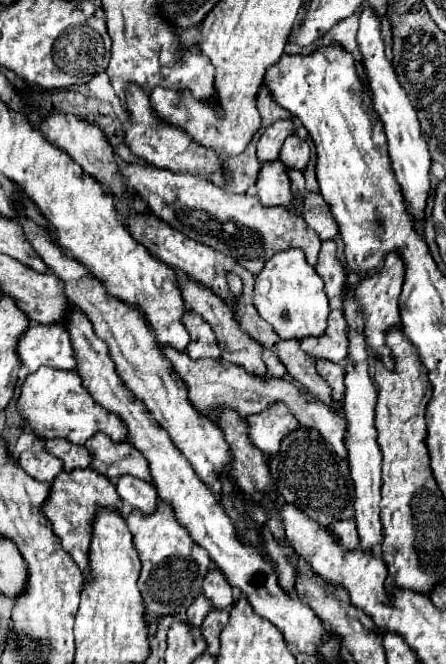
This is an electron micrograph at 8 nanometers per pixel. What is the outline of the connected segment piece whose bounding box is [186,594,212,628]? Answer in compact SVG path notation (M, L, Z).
M196 596L196 600L188 606L188 624L190 626L196 626L196 628L200 628L200 624L204 622L204 616L208 616L208 612L210 612L210 604L208 604L208 600L206 600L206 596Z

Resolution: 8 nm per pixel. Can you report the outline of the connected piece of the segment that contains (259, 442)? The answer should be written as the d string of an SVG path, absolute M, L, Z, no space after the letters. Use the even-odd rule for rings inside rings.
M272 404L272 408L248 416L246 422L250 442L260 448L266 456L278 452L280 440L300 426L296 424L296 416L292 416L292 412L284 408L284 404Z

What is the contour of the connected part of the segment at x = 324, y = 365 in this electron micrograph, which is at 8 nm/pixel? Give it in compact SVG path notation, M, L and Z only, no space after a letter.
M316 360L318 374L332 386L332 398L340 400L344 396L344 370L340 364L332 364L328 360Z

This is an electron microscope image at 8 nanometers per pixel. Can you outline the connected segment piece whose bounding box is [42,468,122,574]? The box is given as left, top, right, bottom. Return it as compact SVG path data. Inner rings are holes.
M76 468L70 474L62 470L60 476L56 476L56 480L52 482L50 494L48 494L46 502L42 504L42 512L52 522L52 528L56 532L56 536L60 536L64 550L74 558L74 562L80 566L80 570L84 574L88 574L86 566L88 566L90 526L92 526L96 504L102 504L108 508L122 506L118 494L116 494L116 488L110 484L110 480L106 476L100 476L100 472L96 472L92 468L84 468L84 470Z

